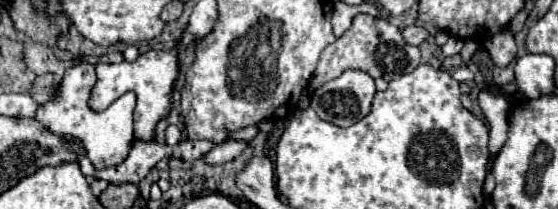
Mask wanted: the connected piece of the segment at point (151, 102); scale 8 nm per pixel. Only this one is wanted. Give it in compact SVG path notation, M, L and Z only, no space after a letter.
M178 47L172 53L166 51L148 51L140 55L134 63L118 63L118 65L96 65L98 81L90 93L90 109L104 111L111 103L118 99L124 91L136 93L136 109L134 109L134 137L142 141L150 141L156 129L156 123L168 115L172 105L172 83L178 77Z

